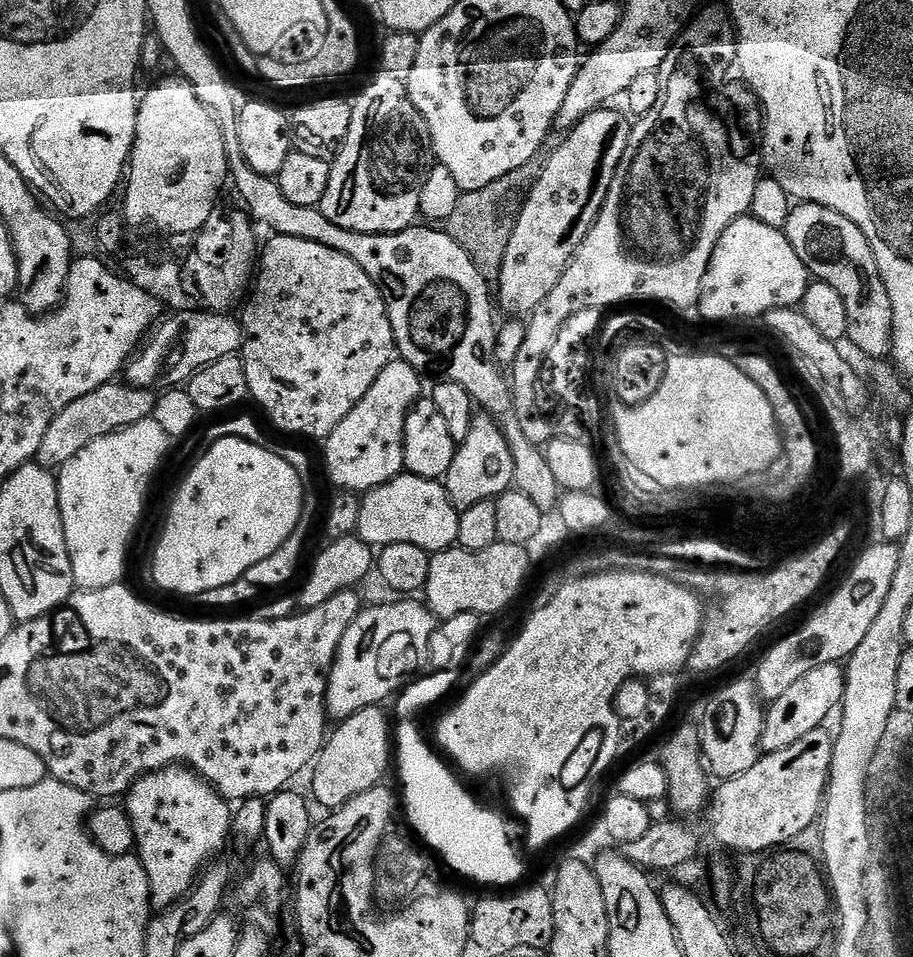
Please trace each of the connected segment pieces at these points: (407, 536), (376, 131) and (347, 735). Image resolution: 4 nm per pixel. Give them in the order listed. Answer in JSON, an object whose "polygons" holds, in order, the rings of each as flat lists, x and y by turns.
{"polygons":[[[401,474,363,493,356,532,369,546,413,544,435,554,456,544,460,514,461,509,453,504,441,481]],[[381,71,379,75,365,86,364,93,352,104,350,130,335,153,336,160,331,161,330,186,326,186,326,194,318,207,334,226,387,236,389,232,401,232,417,223,422,186,426,186,434,157,428,127,414,102,410,102,407,83,389,72]],[[380,706,364,708,347,720,341,720,331,729,319,756,314,761,311,799,321,804,324,810,341,808,358,794,370,790,385,779,384,771,390,760,390,724]]]}

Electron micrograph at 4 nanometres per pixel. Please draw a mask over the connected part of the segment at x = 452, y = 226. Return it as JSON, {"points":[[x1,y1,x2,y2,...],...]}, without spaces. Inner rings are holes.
{"points":[[533,162,506,174,506,178,498,178,498,182,490,182,490,186,482,186,482,190,461,192,454,214,450,214,450,218,442,225,443,235,454,238,454,242,458,242,458,246,470,254,474,266,478,266,478,274,482,274,489,289,499,289,502,262,508,245,510,228,507,223,504,225,504,207,508,203,516,206,523,201,534,186,540,169,541,165]]}

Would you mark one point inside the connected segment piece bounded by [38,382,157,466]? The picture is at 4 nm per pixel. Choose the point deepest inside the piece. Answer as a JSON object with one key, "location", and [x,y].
{"location":[113,406]}

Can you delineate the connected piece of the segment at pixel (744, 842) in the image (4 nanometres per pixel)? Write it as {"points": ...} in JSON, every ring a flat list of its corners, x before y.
{"points":[[819,731,806,734,794,746,786,746,786,750,778,750,761,755,760,761,746,774,738,774,734,778,723,781,720,789,713,791,706,809,708,828,712,836,724,848,733,848,736,852,764,852,788,846,795,836,800,836,812,823,817,823,825,805,825,792,828,789,829,768,831,766,833,741,820,740]]}

